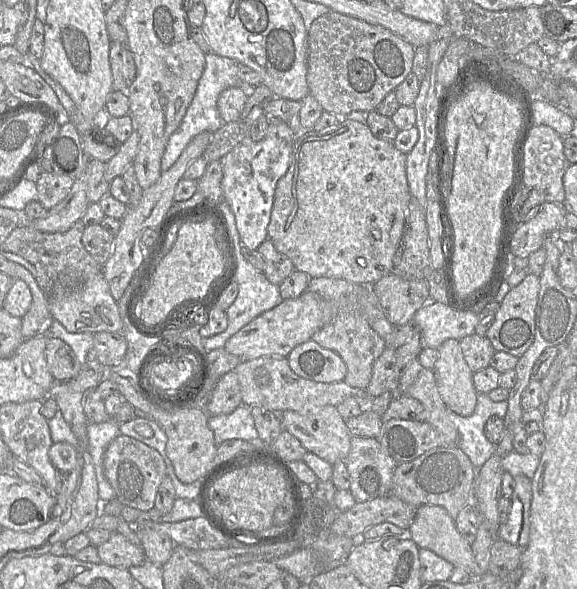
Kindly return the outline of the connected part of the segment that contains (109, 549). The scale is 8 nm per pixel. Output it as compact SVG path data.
M111 532L108 540L97 546L97 553L102 563L117 568L129 569L146 561L143 548L134 545L119 532Z

